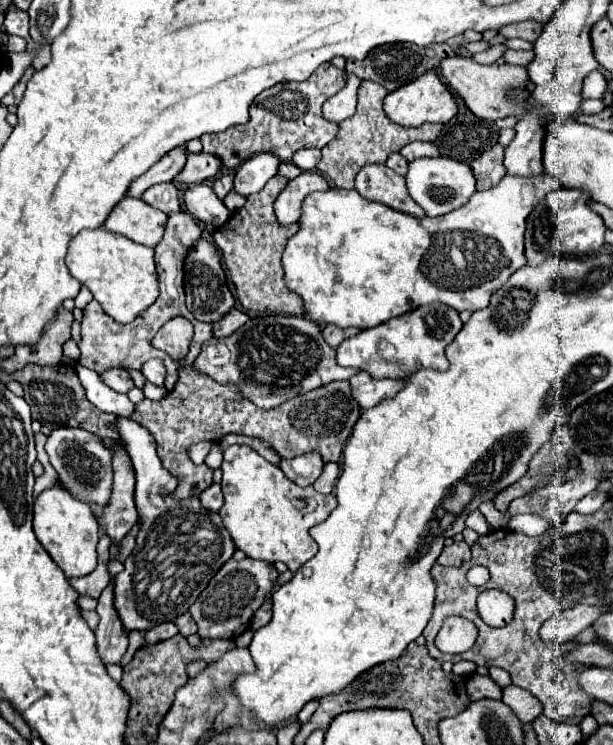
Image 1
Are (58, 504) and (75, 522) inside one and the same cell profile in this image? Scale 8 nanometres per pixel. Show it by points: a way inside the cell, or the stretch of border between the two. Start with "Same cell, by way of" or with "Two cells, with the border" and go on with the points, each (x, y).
Same cell, by way of (62, 521), (73, 521)

